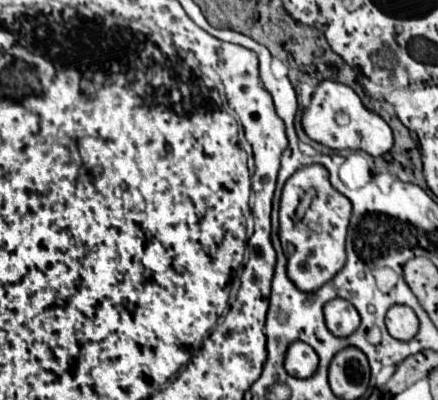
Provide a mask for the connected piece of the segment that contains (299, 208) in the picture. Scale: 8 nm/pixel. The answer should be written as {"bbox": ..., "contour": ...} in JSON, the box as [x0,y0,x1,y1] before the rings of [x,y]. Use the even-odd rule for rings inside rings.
{"bbox":[279,165,351,293],"contour":[[[309,165],[287,179],[279,207],[279,239],[283,253],[287,251],[287,277],[299,291],[315,293],[343,269],[349,217],[351,203],[331,187],[325,167]]]}

